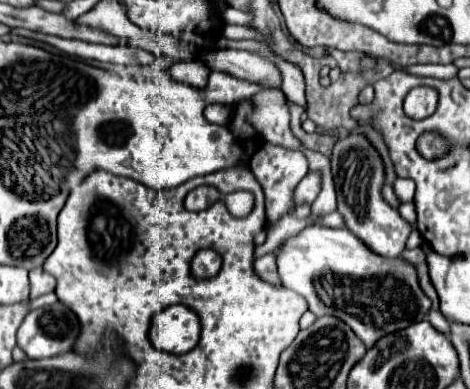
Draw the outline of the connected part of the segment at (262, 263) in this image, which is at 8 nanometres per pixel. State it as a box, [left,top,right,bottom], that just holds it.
[253,253,283,287]

